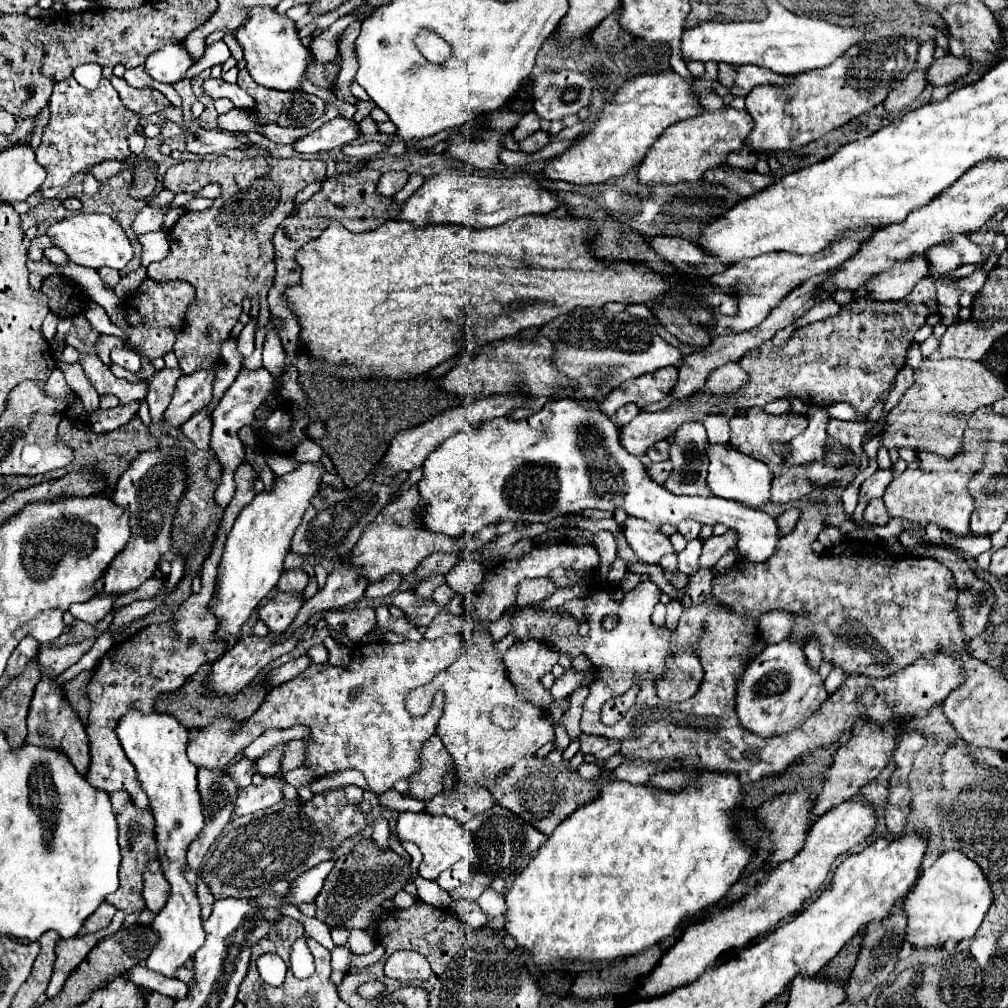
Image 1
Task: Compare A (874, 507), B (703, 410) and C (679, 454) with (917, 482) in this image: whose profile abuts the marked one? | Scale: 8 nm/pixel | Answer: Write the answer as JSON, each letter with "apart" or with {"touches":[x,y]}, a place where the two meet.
{"A":{"touches":[886,507]},"B":"apart","C":"apart"}

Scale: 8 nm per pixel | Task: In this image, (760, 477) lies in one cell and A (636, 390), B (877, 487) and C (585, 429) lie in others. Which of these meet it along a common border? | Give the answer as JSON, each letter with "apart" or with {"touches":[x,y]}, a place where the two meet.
{"A":"apart","B":"apart","C":{"touches":[735,500]}}

